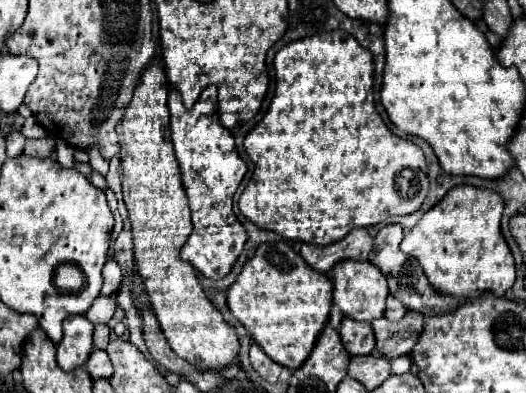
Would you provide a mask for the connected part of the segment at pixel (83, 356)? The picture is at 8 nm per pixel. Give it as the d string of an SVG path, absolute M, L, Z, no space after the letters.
M71 314L63 320L63 340L57 344L57 364L69 372L83 366L93 350L93 324L83 314Z

